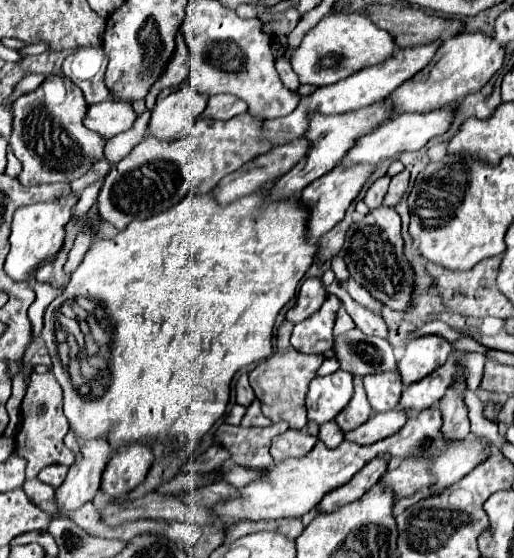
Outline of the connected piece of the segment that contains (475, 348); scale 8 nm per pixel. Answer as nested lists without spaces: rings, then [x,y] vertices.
[[[462,337],[458,339],[455,342],[454,347],[460,351],[478,352],[482,354],[485,354],[487,351],[489,351],[489,348],[481,345],[480,343],[477,343],[477,341],[471,337]]]

